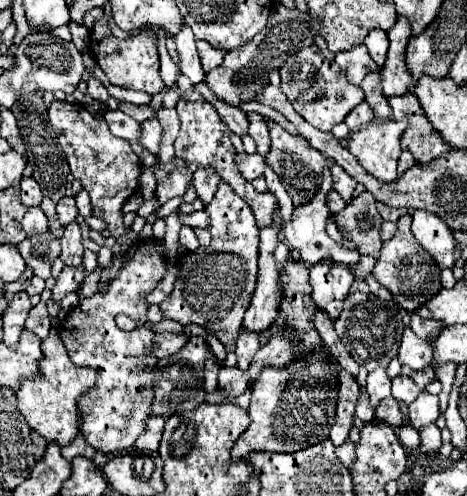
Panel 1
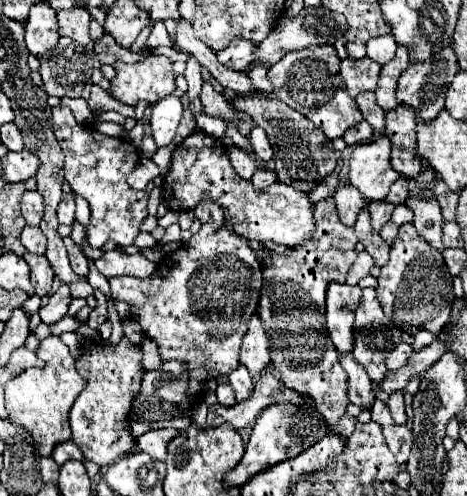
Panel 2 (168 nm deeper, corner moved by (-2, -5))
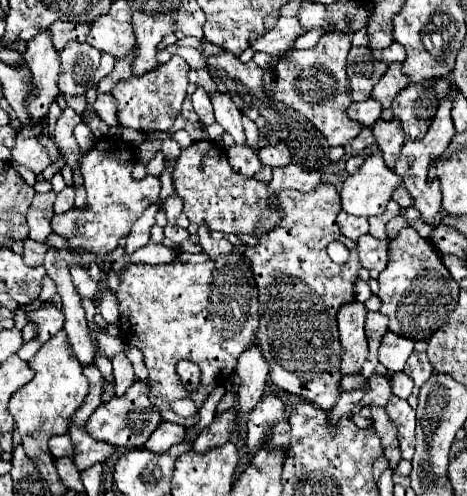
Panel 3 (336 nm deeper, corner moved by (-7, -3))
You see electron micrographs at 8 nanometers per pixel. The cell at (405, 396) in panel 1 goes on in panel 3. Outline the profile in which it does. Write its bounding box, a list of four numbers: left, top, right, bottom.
[404,353,432,387]

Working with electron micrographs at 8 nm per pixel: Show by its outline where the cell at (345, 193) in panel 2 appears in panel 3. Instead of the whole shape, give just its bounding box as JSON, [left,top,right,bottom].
[338,211,368,241]

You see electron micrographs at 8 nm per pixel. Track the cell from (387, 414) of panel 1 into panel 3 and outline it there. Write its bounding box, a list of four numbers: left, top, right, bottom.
[392,371,414,399]

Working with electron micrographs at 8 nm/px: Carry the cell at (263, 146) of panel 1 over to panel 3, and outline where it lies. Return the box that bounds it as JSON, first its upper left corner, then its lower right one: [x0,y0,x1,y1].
[258,143,290,167]

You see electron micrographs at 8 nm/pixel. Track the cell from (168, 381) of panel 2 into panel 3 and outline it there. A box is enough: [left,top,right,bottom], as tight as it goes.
[86,381,162,449]

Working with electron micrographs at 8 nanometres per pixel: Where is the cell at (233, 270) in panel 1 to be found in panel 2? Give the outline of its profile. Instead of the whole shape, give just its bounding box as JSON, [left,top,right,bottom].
[111,225,261,399]

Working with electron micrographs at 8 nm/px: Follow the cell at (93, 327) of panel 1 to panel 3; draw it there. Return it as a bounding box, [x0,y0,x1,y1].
[68,425,118,471]

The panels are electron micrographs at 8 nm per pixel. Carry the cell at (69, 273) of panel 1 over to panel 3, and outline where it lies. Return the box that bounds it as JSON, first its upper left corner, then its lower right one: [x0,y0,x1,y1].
[30,303,64,343]

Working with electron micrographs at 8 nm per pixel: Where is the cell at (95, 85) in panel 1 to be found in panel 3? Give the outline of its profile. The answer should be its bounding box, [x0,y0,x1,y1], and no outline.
[94,93,118,127]

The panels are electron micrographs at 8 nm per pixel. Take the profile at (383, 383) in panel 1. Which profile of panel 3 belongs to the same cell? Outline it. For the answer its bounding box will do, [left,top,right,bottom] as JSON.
[386,397,416,459]

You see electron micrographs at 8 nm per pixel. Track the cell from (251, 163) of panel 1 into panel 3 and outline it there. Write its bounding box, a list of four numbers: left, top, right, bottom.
[226,145,262,177]

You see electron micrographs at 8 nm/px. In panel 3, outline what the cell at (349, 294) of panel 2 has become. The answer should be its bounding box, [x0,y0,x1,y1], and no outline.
[338,301,368,375]

